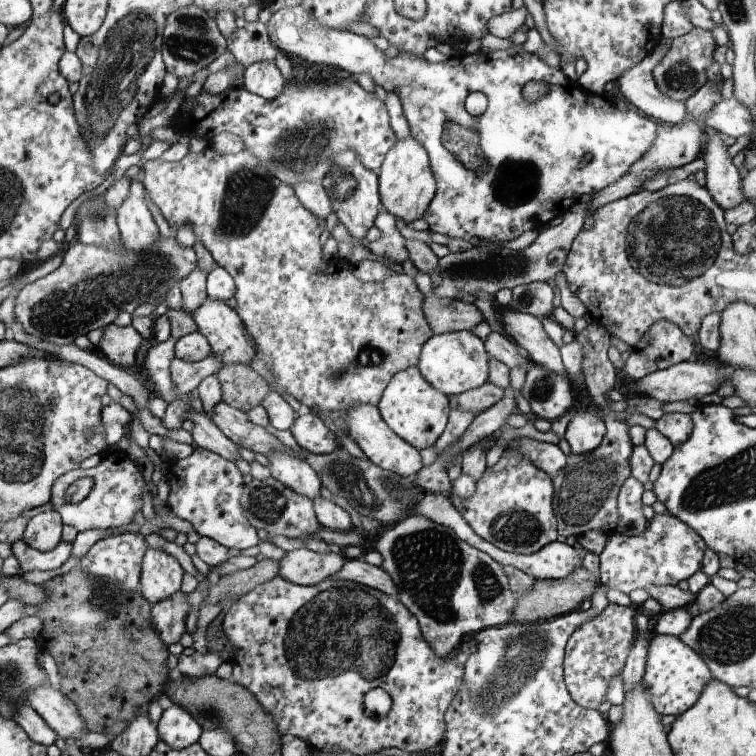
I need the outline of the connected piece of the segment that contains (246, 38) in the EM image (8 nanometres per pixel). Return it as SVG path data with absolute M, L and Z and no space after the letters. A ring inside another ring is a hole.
M259 21L246 24L227 39L228 50L245 68L259 61L274 61L280 50L272 44L267 26Z

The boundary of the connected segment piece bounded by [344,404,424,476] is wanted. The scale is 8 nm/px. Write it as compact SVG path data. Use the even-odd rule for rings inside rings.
M360 404L360 406L352 408L344 416L344 420L346 420L346 426L348 426L348 436L358 444L368 460L372 460L376 466L380 466L384 470L390 470L390 472L396 472L396 474L402 474L402 476L416 475L424 467L420 450L411 445L409 441L402 440L402 437L398 436L386 424L385 419L378 410L378 406Z

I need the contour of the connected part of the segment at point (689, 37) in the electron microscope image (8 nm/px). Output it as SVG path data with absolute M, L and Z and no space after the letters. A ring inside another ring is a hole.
M694 27L688 34L671 40L665 56L653 69L657 88L670 99L685 102L706 84L706 72L712 62L714 40L710 31Z

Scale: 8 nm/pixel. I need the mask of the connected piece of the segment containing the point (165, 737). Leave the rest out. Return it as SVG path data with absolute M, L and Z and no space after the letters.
M170 706L163 710L157 726L158 736L171 749L184 750L200 740L201 724L181 706Z

